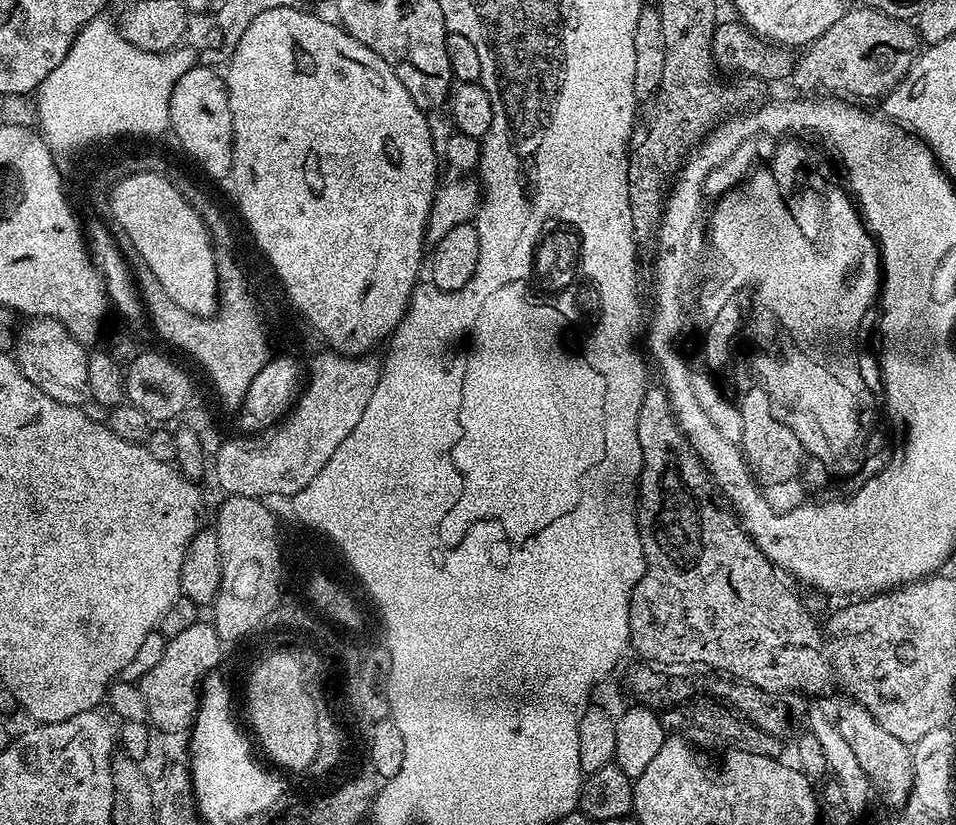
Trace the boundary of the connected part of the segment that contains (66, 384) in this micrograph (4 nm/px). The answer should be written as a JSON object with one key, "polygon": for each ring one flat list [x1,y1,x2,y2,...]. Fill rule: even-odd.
{"polygon":[[32,318,28,325,21,327,16,333,16,347,14,359,16,365,50,398,54,398,59,404,74,404,84,406,89,403,88,394,88,357,89,349,79,344,62,326,62,322,47,318]]}

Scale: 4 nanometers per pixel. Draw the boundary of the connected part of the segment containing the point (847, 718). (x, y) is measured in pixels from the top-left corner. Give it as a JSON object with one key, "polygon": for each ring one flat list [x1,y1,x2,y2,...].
{"polygon":[[851,698,839,701,838,726,842,736,850,740,852,751,860,767,866,772,871,785,878,790,883,800,890,806,900,806,910,800,915,789,915,772,911,747,894,734,887,733,882,725,861,703]]}

